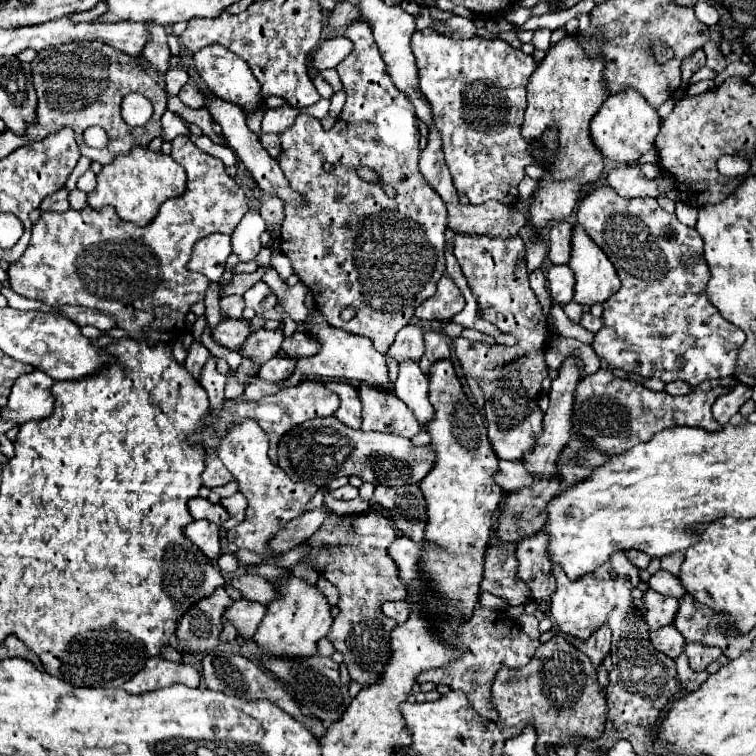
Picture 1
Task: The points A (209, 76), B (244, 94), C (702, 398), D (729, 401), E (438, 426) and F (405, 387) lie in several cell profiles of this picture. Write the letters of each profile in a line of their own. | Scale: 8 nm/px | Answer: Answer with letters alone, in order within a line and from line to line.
A B
C
D
E
F

